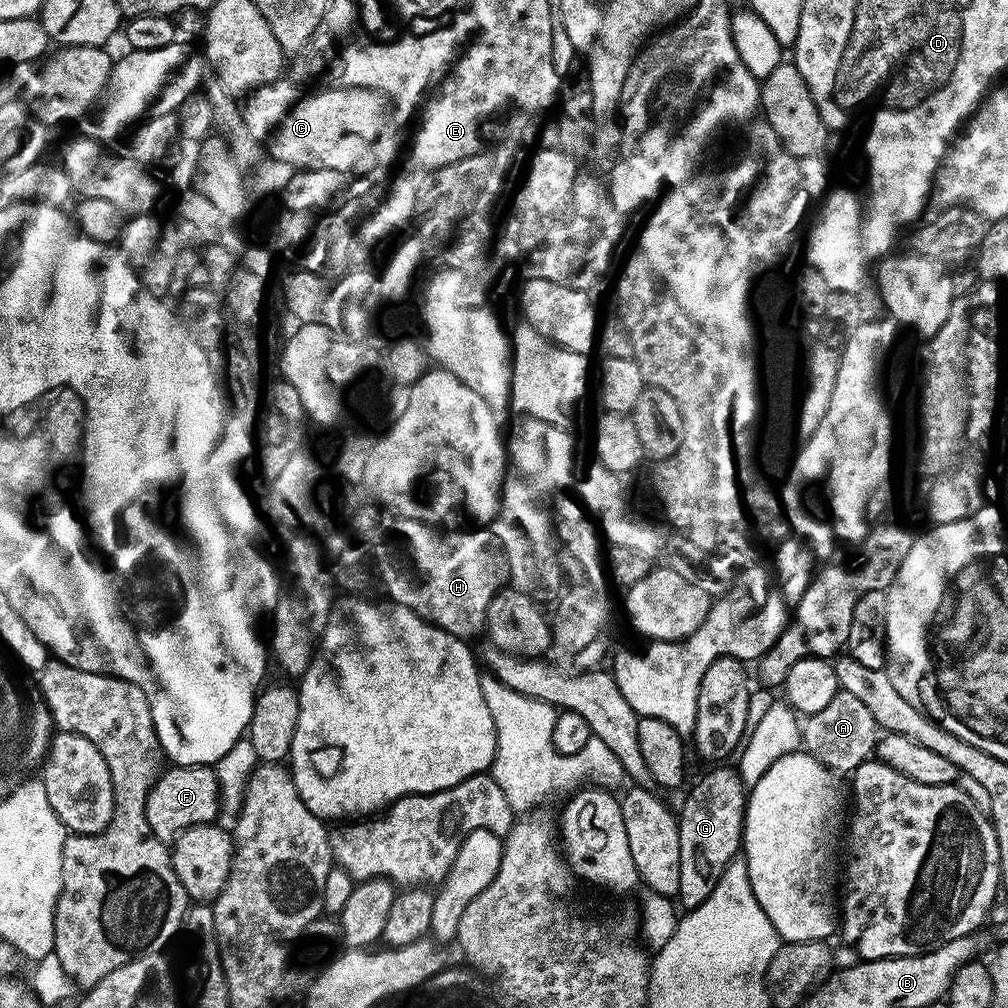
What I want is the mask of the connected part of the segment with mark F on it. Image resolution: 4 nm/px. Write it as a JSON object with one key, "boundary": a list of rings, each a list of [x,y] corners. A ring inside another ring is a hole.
{"boundary":[[[172,766],[161,771],[144,802],[144,817],[159,840],[171,842],[182,830],[195,824],[211,824],[222,808],[220,783],[208,766]]]}

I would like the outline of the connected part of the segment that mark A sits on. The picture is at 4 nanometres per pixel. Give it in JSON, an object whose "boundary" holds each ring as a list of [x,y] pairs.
{"boundary":[[[838,691],[824,709],[803,721],[800,739],[803,751],[822,762],[822,766],[837,774],[850,774],[875,753],[878,729],[870,710],[854,694]]]}

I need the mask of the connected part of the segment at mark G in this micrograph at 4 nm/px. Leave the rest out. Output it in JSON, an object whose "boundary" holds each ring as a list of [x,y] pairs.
{"boundary":[[[712,766],[708,773],[693,786],[684,800],[684,805],[678,808],[678,886],[680,895],[678,904],[681,909],[691,910],[702,906],[706,898],[710,898],[710,890],[718,886],[718,878],[726,870],[731,860],[741,851],[744,838],[744,810],[746,807],[746,786],[735,767]]]}

